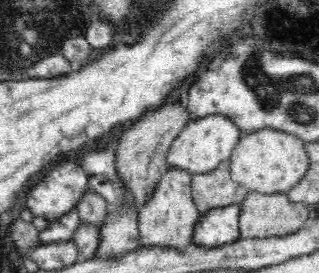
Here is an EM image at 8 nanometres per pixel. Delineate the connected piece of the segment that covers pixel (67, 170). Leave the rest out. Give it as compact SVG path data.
M74 160L55 163L28 191L27 208L34 217L56 220L74 210L88 189L88 175L81 164Z

